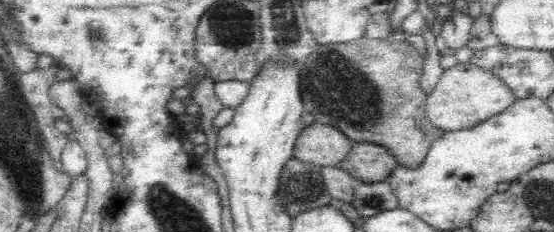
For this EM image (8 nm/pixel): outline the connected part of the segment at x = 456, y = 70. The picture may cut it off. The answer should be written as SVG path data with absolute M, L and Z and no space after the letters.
M457 63L444 69L431 93L427 93L421 107L435 128L457 131L473 127L484 119L503 111L517 100L513 92L490 71L467 63Z

